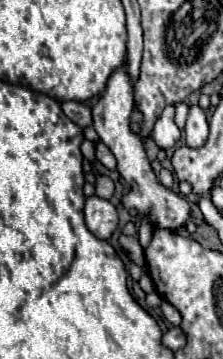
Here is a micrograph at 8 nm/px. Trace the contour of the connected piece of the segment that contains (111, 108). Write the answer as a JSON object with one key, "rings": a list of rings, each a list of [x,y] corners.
{"rings":[[[124,61],[118,69],[112,71],[104,93],[92,107],[92,127],[96,129],[100,141],[106,143],[110,147],[110,151],[114,153],[114,157],[118,161],[118,173],[126,179],[126,183],[130,183],[130,193],[124,195],[120,201],[126,209],[134,207],[140,211],[142,221],[140,221],[140,229],[138,229],[138,239],[140,239],[142,249],[146,249],[156,229],[172,229],[172,231],[178,229],[182,223],[186,223],[190,219],[192,207],[186,197],[174,193],[174,189],[168,189],[158,181],[156,173],[152,171],[150,161],[146,159],[142,139],[130,127],[132,109],[134,109],[132,81],[130,81],[130,75],[126,71],[126,61]]]}

